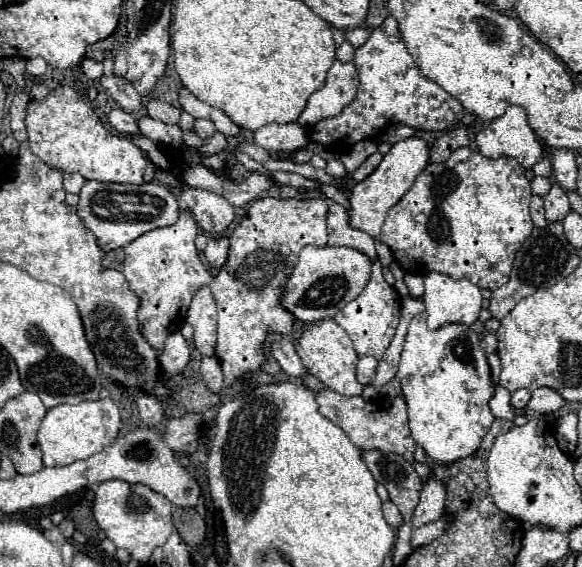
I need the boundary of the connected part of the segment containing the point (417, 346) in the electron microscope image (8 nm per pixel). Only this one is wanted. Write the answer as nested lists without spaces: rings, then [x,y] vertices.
[[[418,313],[416,317],[412,317],[406,333],[398,377],[402,383],[402,393],[408,403],[410,435],[420,447],[424,447],[424,451],[434,461],[454,463],[478,453],[482,439],[486,437],[490,425],[496,419],[488,405],[490,399],[496,395],[496,381],[488,365],[486,353],[480,347],[480,337],[476,331],[460,323],[450,323],[442,329],[430,331],[426,325],[426,313]]]

